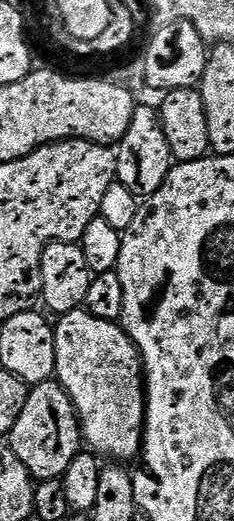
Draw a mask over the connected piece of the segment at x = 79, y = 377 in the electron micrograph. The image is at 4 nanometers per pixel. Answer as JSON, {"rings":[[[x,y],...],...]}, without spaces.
{"rings":[[[77,309],[59,316],[58,322],[54,327],[56,333],[56,374],[55,378],[58,380],[61,387],[63,387],[65,393],[70,397],[70,401],[76,406],[76,413],[80,421],[80,433],[83,442],[87,444],[89,448],[97,456],[105,457],[109,455],[109,460],[112,461],[128,461],[124,459],[132,459],[141,454],[142,440],[144,437],[144,414],[146,412],[146,376],[142,366],[142,360],[140,358],[140,352],[137,351],[134,344],[132,344],[132,338],[124,332],[124,328],[120,326],[119,322],[111,319],[99,319],[94,317],[87,309]]]}

